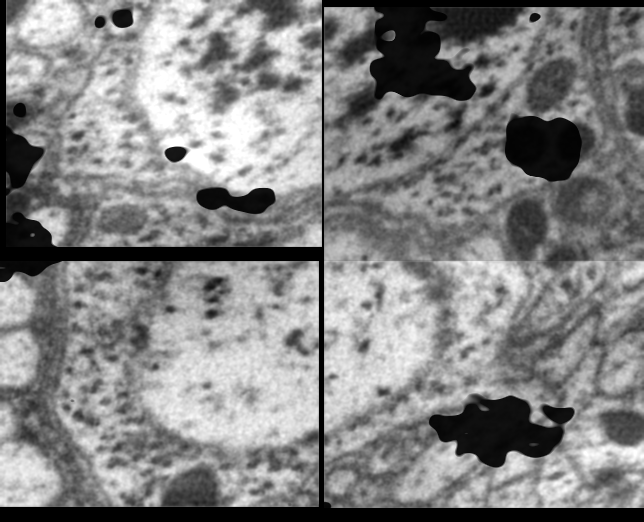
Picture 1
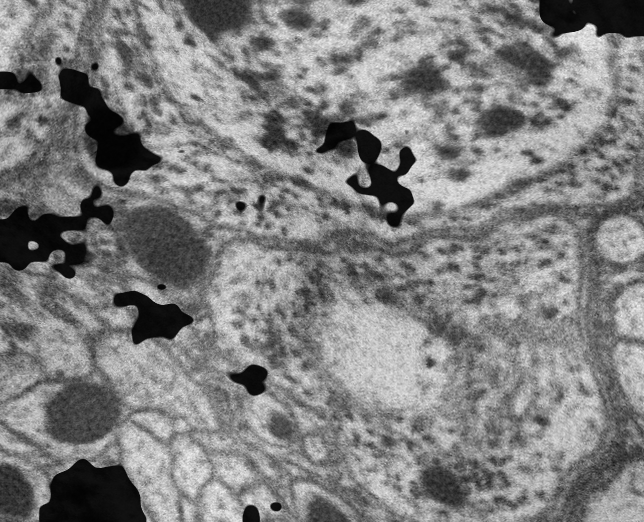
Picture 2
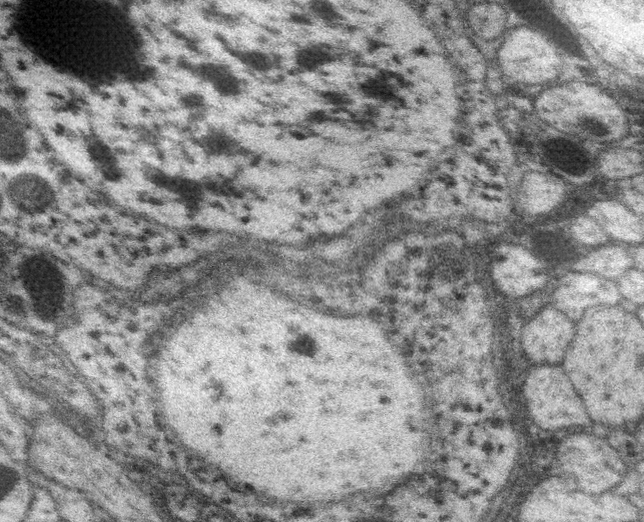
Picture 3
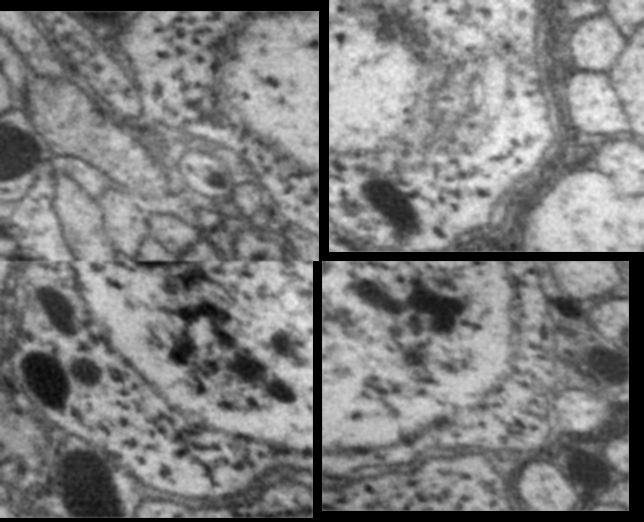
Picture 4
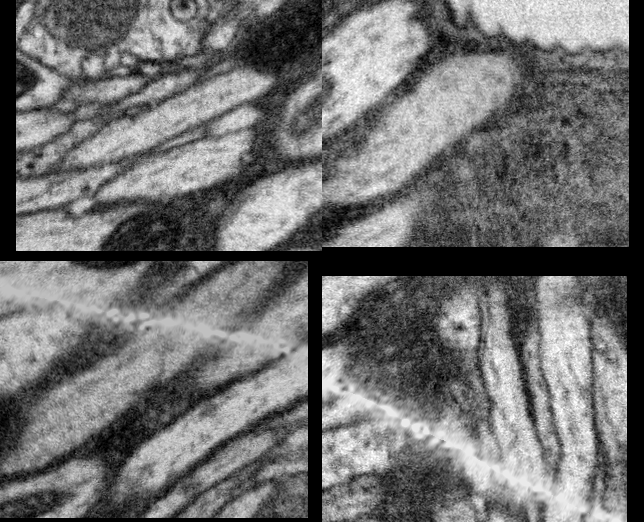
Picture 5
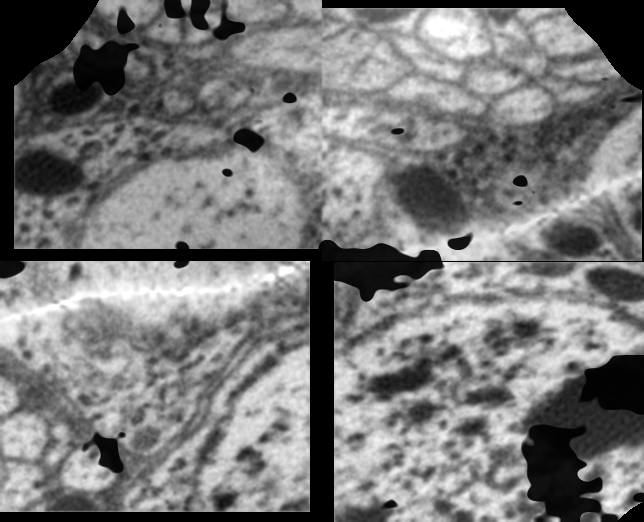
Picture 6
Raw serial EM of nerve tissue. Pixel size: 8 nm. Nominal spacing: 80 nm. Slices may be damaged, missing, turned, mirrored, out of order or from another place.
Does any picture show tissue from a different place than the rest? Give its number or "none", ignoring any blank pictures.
5

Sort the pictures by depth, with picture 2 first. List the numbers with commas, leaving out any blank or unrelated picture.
2, 4, 6, 3, 1

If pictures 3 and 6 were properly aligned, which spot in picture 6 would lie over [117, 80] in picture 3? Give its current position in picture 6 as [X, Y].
[547, 396]

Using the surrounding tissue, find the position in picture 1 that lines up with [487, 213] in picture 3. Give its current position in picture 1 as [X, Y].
[79, 177]

